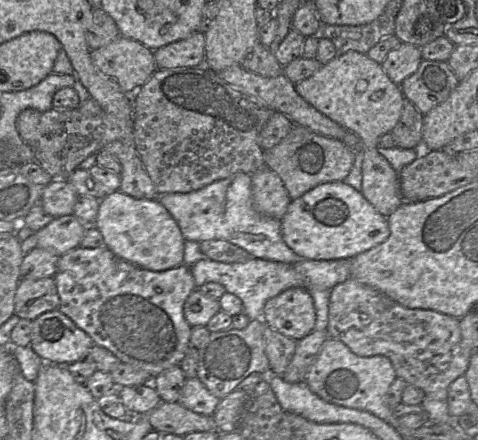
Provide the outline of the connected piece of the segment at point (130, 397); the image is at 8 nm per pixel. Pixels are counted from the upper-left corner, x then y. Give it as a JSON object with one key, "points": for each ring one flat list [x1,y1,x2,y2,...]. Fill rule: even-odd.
{"points":[[152,383,120,387,117,394,130,415,148,415,162,402]]}

